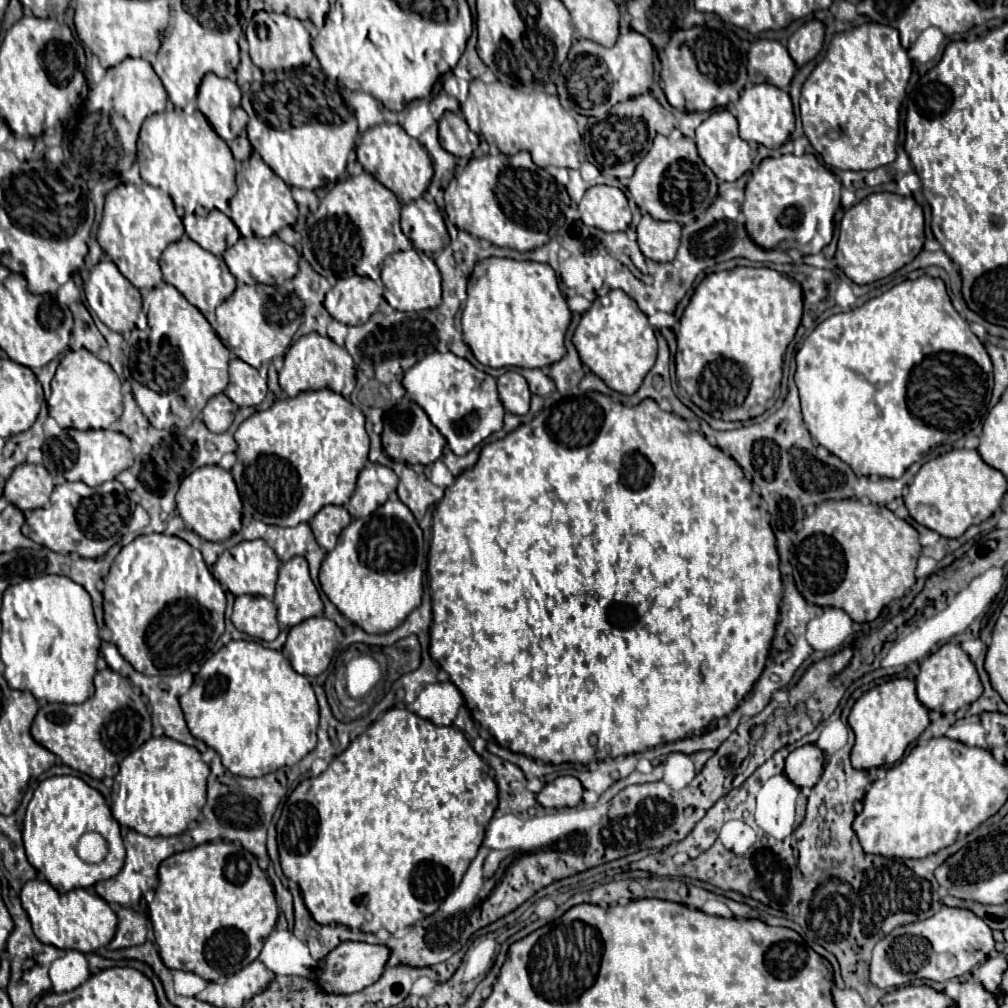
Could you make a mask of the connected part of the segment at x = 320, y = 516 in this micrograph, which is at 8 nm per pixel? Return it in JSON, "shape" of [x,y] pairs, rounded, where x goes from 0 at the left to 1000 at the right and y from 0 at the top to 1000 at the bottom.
{"shape":[[[322,502],[313,510],[313,514],[307,518],[316,542],[324,548],[328,548],[334,540],[334,534],[338,526],[348,518],[348,512],[338,502]]]}

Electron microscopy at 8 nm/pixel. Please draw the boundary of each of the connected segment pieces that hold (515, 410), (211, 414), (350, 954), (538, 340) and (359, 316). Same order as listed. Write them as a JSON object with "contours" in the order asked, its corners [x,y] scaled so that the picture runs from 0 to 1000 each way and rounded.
{"contours":[[[[505,367],[493,377],[493,383],[495,383],[495,395],[501,403],[501,407],[505,407],[507,411],[513,411],[513,413],[519,413],[525,409],[527,387],[525,387],[523,377],[517,371]]],[[[223,391],[211,393],[201,405],[201,419],[209,429],[223,429],[233,413],[235,401],[231,401]]],[[[338,935],[324,950],[322,956],[316,960],[318,968],[316,968],[316,976],[332,986],[350,986],[356,984],[368,976],[372,976],[386,954],[386,946],[388,942],[380,937],[364,937],[364,935]]],[[[483,256],[465,276],[463,302],[457,313],[459,337],[469,353],[487,365],[543,365],[561,353],[559,335],[566,308],[545,262]]],[[[342,276],[336,278],[322,294],[324,310],[340,321],[362,321],[376,306],[378,286],[368,276]]]]}

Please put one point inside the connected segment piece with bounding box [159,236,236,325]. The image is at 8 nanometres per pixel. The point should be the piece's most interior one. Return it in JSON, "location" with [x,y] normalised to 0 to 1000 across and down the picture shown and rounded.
{"location":[202,277]}

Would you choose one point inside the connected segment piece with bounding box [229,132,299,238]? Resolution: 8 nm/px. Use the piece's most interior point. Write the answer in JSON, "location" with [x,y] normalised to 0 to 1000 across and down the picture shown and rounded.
{"location":[261,202]}

